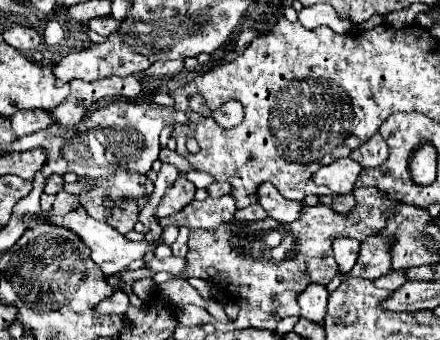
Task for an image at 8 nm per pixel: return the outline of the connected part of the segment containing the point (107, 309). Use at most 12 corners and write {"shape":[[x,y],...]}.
{"shape":[[117,290],[97,304],[101,314],[125,314],[129,308],[127,292]]}

